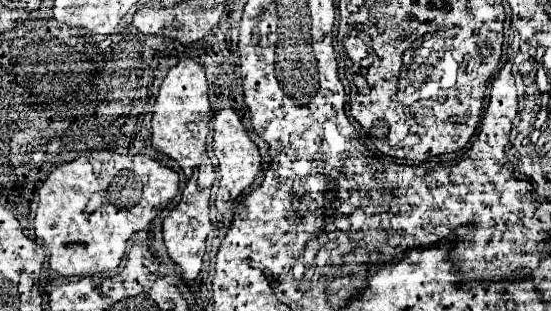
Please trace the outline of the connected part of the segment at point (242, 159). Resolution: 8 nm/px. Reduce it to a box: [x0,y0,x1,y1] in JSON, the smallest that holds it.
[214,106,260,212]

